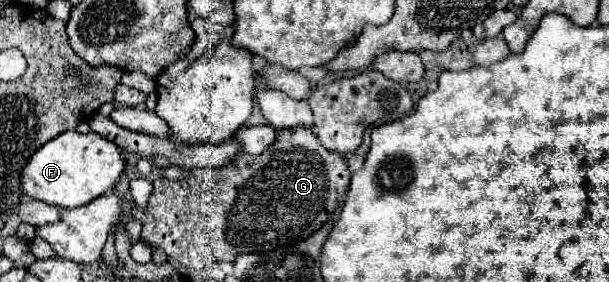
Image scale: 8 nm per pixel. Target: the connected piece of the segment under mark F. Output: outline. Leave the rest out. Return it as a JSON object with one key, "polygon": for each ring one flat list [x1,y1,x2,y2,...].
{"polygon":[[68,130,46,142,42,148,38,148,38,152,34,152,34,156,30,156,26,168,22,170,22,194,62,210,78,208,110,192,118,182,122,170,122,152,114,142,94,132,80,134,76,130]]}

